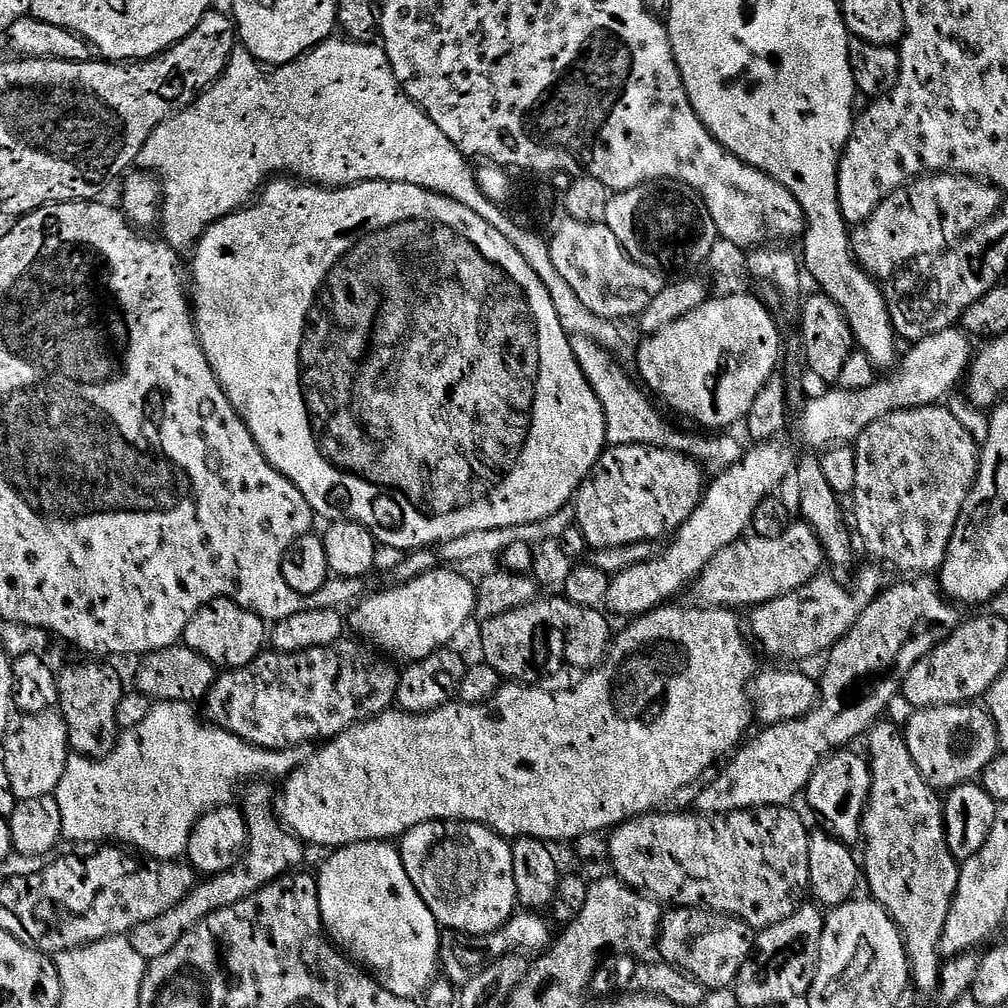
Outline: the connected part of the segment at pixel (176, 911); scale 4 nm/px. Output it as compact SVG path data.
M268 782L249 783L243 793L245 796L242 811L244 820L248 824L248 846L244 849L239 862L228 872L201 879L189 896L182 902L178 902L178 906L132 929L130 933L132 945L134 950L138 950L138 954L142 954L144 961L159 962L166 953L174 950L174 946L178 946L178 942L191 928L198 926L198 922L202 922L210 914L226 906L234 906L242 902L251 892L257 892L258 889L272 880L277 880L289 870L299 869L303 865L300 863L304 860L305 845L295 832L282 823L277 805L276 808L272 805L272 788L264 783Z

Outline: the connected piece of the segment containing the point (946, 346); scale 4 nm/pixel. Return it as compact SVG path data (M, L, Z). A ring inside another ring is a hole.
M953 326L938 334L915 341L908 353L899 357L898 363L887 373L888 380L877 379L860 390L846 390L839 386L803 403L798 422L798 434L811 449L853 443L862 430L890 412L898 409L921 408L927 404L939 405L940 400L956 383L965 379L974 355L969 333Z

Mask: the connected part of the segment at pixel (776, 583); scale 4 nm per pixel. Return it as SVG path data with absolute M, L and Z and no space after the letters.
M792 522L778 537L760 537L755 534L726 546L700 573L700 596L705 605L714 608L739 609L739 604L755 606L782 598L798 590L806 582L821 575L825 567L824 547L809 524Z

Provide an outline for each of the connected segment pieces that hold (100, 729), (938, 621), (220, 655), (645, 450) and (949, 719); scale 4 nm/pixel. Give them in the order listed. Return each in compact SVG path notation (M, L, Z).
M88 658L85 664L68 664L58 672L60 702L58 708L69 724L69 746L73 753L101 760L115 749L118 743L116 719L120 716L120 703L124 700L124 680L115 663L99 664L99 659Z
M920 574L904 580L906 581L894 585L893 588L892 585L885 587L879 596L874 597L866 606L866 610L862 610L858 622L854 622L852 629L827 653L828 661L824 664L824 677L819 677L818 680L818 703L812 711L798 717L797 720L769 724L760 730L764 732L758 733L752 741L749 739L731 757L733 760L721 770L720 777L710 781L697 794L695 807L701 813L719 814L737 812L743 808L791 805L792 799L807 789L810 778L829 753L851 745L848 743L858 739L860 735L861 739L872 725L883 717L880 715L883 714L884 707L891 702L895 692L897 695L898 686L903 685L908 671L946 638L946 627L944 628L946 600L941 594L939 579L932 574Z
M221 598L212 600L206 607L197 610L194 618L190 618L190 622L186 626L182 640L187 647L192 648L198 654L202 654L210 663L216 665L217 669L231 670L244 668L250 662L257 660L269 643L270 632L266 627L266 622L256 613L240 604L235 604L232 600Z
M617 444L600 455L596 467L580 485L574 497L576 520L585 542L593 549L656 542L659 536L675 533L685 524L701 504L705 491L706 473L692 457L646 444Z
M972 702L940 704L937 708L917 708L911 713L913 716L908 720L908 728L903 729L904 740L908 744L910 758L914 758L922 778L926 778L932 788L951 790L960 784L975 781L1001 751L996 723L993 722L987 707L975 708L976 706Z

